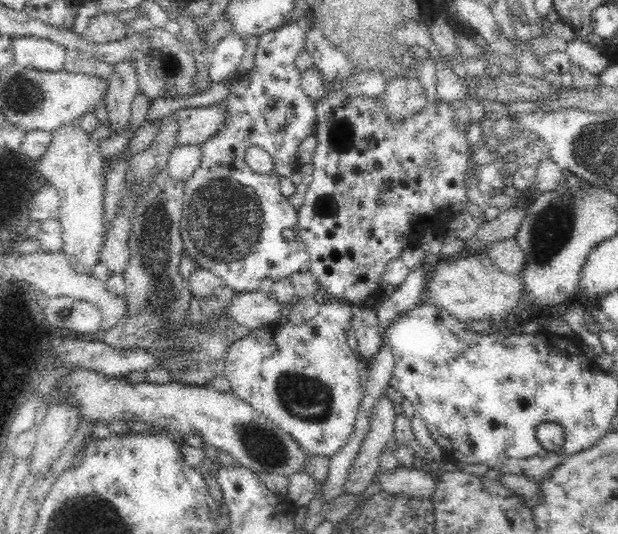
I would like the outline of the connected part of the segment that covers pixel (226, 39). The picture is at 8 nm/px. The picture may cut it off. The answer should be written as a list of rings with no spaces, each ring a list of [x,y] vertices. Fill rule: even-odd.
[[[229,32],[218,41],[213,49],[213,59],[209,68],[212,82],[219,83],[239,69],[241,59],[245,55],[245,38],[235,32]]]

